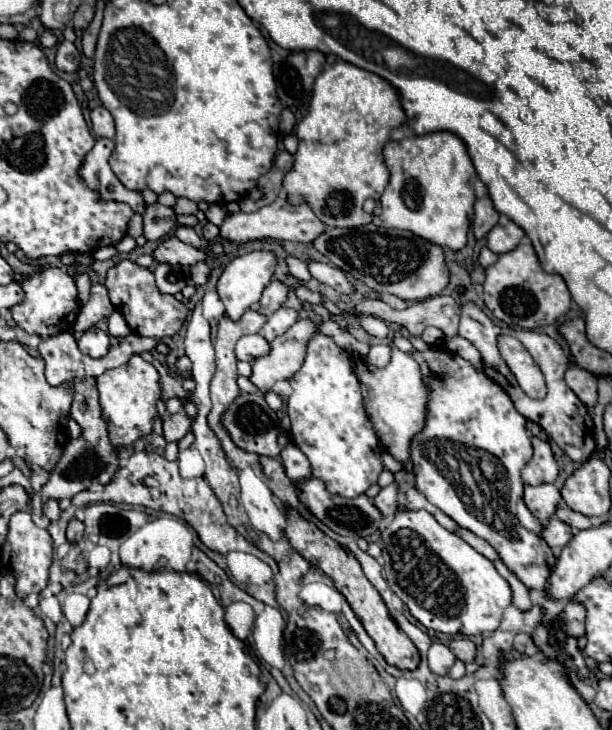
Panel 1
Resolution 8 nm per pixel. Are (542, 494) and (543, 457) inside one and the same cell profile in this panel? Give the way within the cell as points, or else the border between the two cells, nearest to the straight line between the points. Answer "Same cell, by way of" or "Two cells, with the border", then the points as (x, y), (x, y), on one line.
Two cells, with the border (524, 484), (532, 486), (542, 485), (543, 483), (556, 484)

